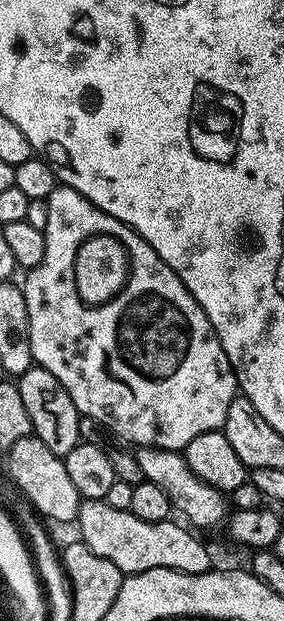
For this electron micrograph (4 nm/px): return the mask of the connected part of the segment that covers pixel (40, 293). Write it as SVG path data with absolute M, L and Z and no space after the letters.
M57 185L48 195L47 201L50 213L46 217L46 229L43 232L42 261L25 274L28 276L25 277L24 283L22 282L33 364L54 373L62 389L70 393L70 401L74 401L81 415L94 417L94 421L108 428L115 438L125 444L135 445L137 448L157 447L167 451L183 452L184 448L190 445L190 441L194 441L194 437L221 430L226 421L226 413L230 409L230 401L234 401L238 393L236 374L226 357L226 349L222 349L222 341L218 341L218 333L214 333L214 325L210 325L202 305L198 305L198 301L189 293L184 282L174 273L174 269L170 269L170 265L166 265L166 261L158 257L156 250L145 239L140 238L122 221L95 207L85 195L78 193L73 187Z

